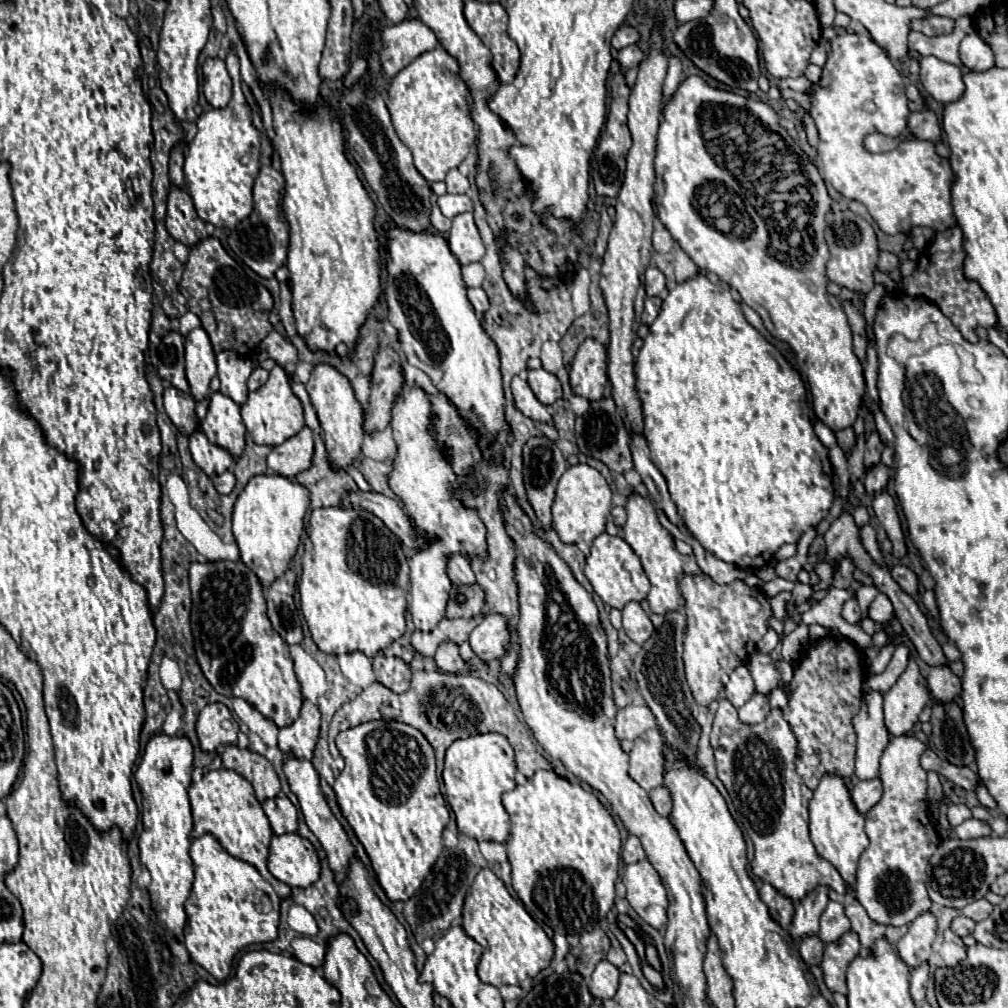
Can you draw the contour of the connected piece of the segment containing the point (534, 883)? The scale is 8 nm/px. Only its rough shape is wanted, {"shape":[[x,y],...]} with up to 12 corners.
{"shape":[[554,771],[504,793],[512,887],[554,933],[614,907],[620,833]]}

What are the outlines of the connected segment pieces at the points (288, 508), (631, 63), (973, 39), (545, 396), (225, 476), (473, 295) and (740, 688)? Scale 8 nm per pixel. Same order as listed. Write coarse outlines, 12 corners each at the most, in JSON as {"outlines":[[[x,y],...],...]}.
{"outlines":[[[252,477],[232,513],[242,563],[268,589],[290,567],[310,499]],[[638,45],[620,49],[622,69],[636,67],[645,55]],[[970,33],[960,43],[964,67],[984,71],[994,67],[992,49]],[[528,369],[528,385],[540,403],[562,397],[556,375]],[[230,471],[212,477],[218,493],[230,495],[236,477]],[[468,289],[468,299],[476,313],[488,309],[488,297],[482,289]],[[744,665],[730,673],[726,699],[740,709],[756,693]]]}

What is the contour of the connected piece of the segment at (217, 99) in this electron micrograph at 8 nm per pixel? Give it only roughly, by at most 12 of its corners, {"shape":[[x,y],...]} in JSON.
{"shape":[[206,59],[204,97],[224,109],[232,79],[222,59]]}

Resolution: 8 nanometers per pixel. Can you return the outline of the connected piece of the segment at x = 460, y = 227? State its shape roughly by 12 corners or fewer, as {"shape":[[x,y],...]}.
{"shape":[[472,213],[452,219],[450,251],[460,265],[480,261],[484,245]]}

